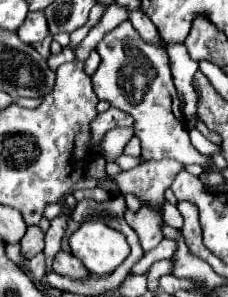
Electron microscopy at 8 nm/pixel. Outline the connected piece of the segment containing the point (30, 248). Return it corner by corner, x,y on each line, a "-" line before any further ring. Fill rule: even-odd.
28,227
24,239
20,241
22,245
22,253
26,257
34,257
44,249
44,233
40,231
40,227

